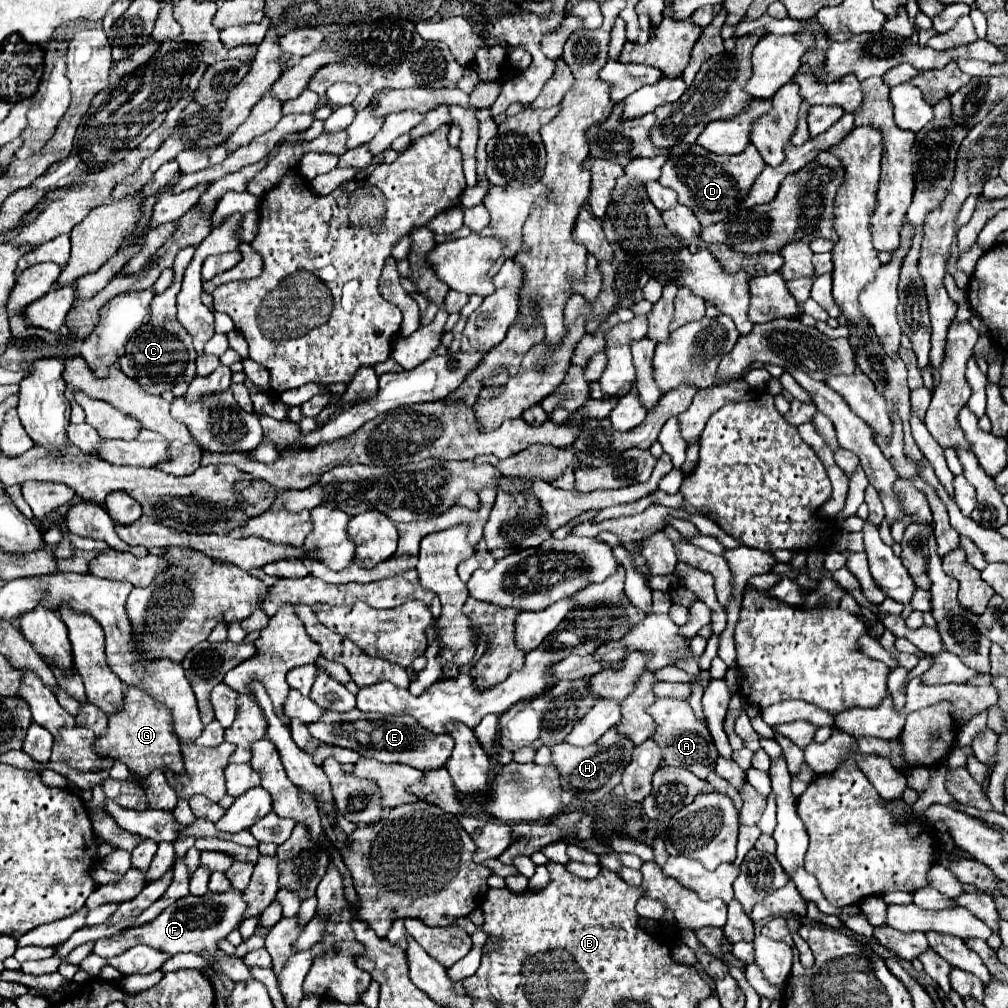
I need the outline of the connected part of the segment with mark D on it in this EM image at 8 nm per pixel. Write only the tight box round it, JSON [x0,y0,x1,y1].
[660,143,764,227]

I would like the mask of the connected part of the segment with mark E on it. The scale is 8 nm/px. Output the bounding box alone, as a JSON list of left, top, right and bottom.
[308,709,454,771]

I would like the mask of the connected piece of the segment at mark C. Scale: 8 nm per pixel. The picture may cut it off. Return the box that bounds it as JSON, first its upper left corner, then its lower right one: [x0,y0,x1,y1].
[120,277,196,395]

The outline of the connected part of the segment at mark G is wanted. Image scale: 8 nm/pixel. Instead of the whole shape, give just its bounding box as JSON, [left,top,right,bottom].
[96,687,184,779]

